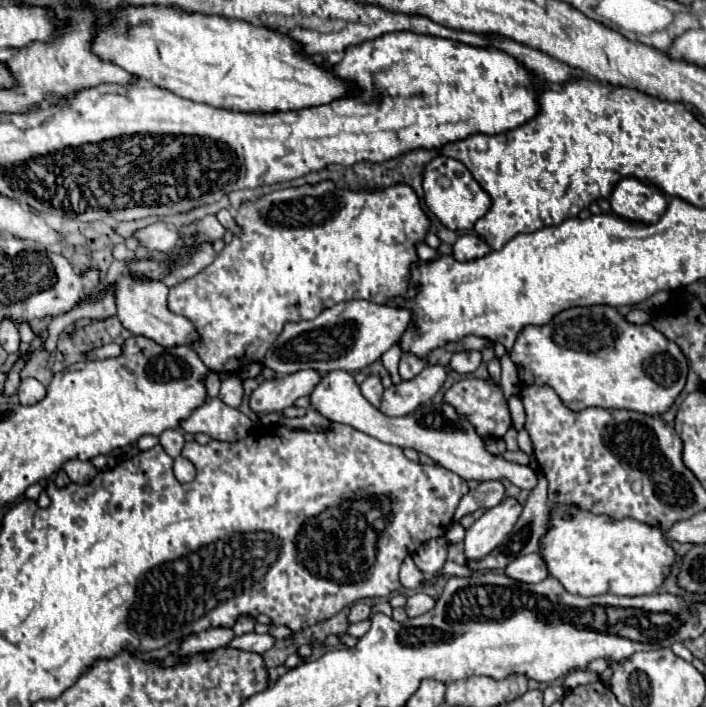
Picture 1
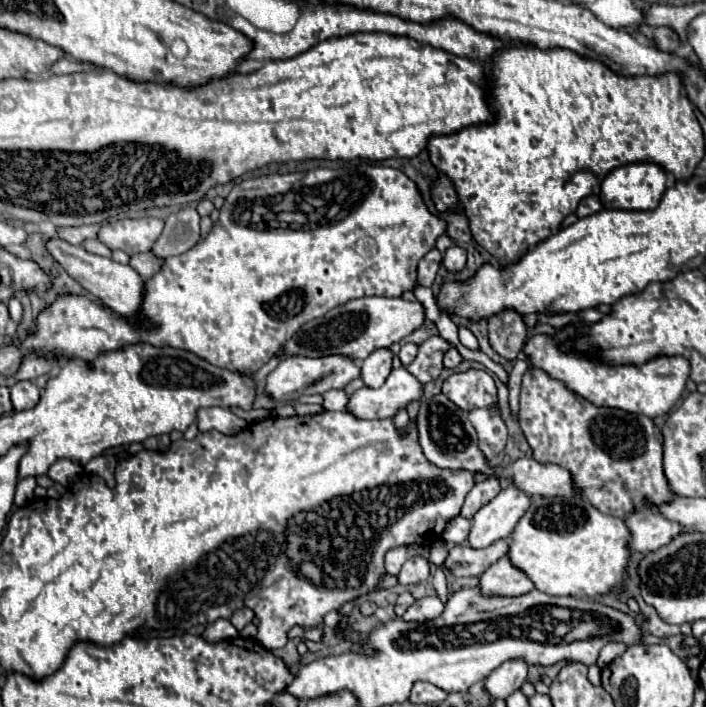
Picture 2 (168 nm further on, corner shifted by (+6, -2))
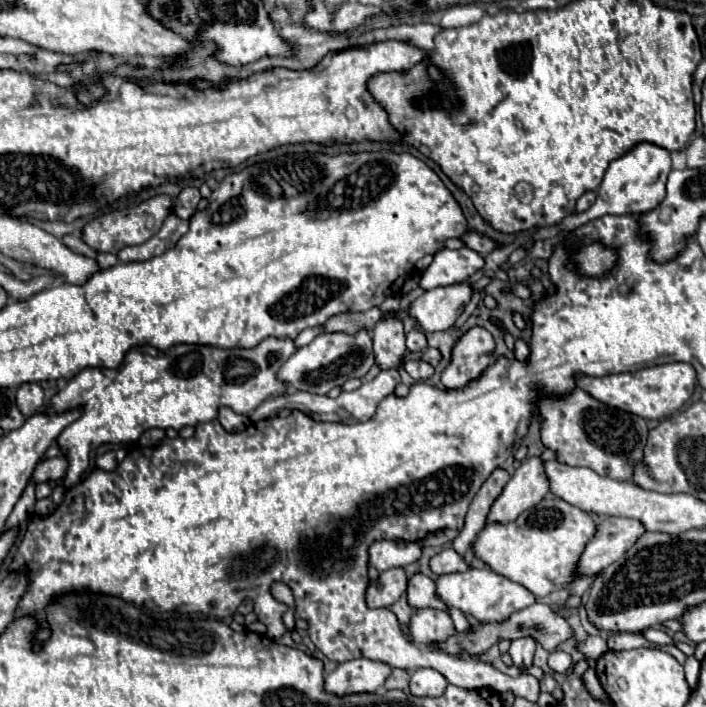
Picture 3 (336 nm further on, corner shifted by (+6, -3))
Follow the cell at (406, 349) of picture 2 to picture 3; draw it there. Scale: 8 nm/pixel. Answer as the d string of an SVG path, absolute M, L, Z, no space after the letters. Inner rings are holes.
M411 330L407 334L407 350L411 352L421 352L427 348L427 338L423 330Z

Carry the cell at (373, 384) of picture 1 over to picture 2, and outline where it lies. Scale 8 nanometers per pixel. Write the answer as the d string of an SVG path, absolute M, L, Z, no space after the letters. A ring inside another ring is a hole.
M379 349L373 351L363 363L361 363L361 379L367 387L371 389L379 389L387 375L391 373L391 361L393 361L393 353L389 349Z

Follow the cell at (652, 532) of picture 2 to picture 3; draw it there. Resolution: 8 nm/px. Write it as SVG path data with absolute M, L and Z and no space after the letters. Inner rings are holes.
M607 518L597 524L595 536L587 542L583 556L579 558L579 574L595 576L609 564L621 558L625 550L629 550L637 538L645 532L645 528L631 518Z

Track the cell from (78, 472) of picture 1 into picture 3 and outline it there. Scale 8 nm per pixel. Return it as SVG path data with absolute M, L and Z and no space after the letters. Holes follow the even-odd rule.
M59 456L59 458L45 458L33 470L31 482L33 484L55 482L55 480L61 480L65 476L65 472L67 472L67 460L63 456Z

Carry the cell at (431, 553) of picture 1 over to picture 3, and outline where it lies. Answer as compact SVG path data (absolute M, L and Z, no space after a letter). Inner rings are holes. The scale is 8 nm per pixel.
M391 568L381 572L377 580L371 580L367 586L367 606L369 608L387 608L395 604L401 594L407 590L407 574L403 568Z

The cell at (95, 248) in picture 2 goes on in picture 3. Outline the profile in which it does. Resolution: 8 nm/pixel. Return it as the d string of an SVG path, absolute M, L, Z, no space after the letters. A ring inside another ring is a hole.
M67 234L67 236L63 236L61 242L63 242L67 248L71 248L73 252L81 254L81 256L87 256L87 258L95 258L95 256L97 256L97 252L95 252L93 248L89 248L89 246L87 246L79 236L75 236L75 234Z

